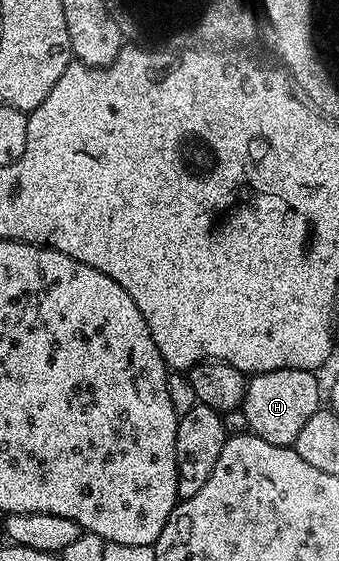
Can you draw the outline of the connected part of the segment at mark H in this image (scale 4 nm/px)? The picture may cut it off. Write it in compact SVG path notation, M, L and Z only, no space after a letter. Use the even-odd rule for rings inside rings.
M275 369L252 376L245 385L243 404L250 432L271 445L292 447L307 420L322 410L323 387L321 391L317 378L303 369Z

